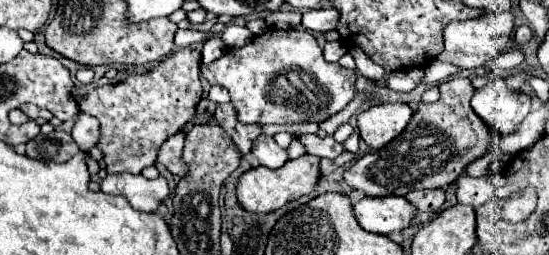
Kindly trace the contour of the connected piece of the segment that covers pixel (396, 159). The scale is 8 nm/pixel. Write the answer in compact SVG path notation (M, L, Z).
M468 77L442 81L440 101L422 103L418 111L414 111L414 119L408 123L406 131L380 151L372 151L354 161L352 167L344 171L344 181L366 197L406 195L414 189L444 189L454 183L470 161L482 157L490 147L498 147L500 143L500 137L490 131L490 127L486 127L470 107L472 95L474 85Z

